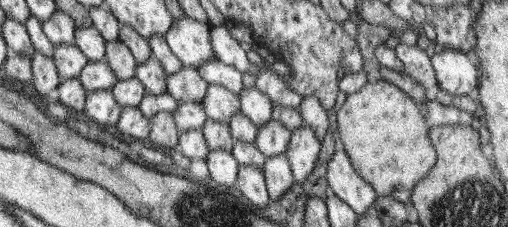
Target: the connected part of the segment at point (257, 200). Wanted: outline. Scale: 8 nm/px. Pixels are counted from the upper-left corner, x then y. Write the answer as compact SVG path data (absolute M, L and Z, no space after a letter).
M239 166L235 188L238 188L244 199L250 200L254 207L262 209L270 205L265 175L256 166Z

